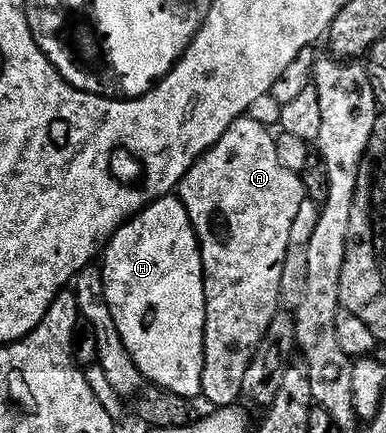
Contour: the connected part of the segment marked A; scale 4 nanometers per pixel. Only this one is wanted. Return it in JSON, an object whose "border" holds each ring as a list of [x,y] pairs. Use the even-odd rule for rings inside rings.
{"border":[[[246,116],[233,120],[233,124],[229,124],[229,128],[225,128],[225,132],[221,132],[219,139],[188,168],[177,187],[177,196],[181,200],[181,204],[185,204],[185,212],[195,229],[195,239],[199,242],[199,255],[201,256],[201,264],[203,265],[205,324],[203,325],[201,394],[204,399],[207,397],[211,401],[210,405],[212,407],[230,406],[242,395],[241,380],[245,376],[245,368],[249,368],[251,354],[257,348],[261,336],[265,336],[265,328],[269,328],[269,320],[273,320],[273,316],[281,306],[279,285],[281,284],[282,264],[285,260],[287,245],[289,244],[289,234],[293,218],[297,216],[297,208],[301,208],[301,200],[305,195],[302,180],[300,180],[298,173],[281,164],[281,161],[277,158],[275,137],[276,135],[268,127],[257,124],[257,120]]]}

